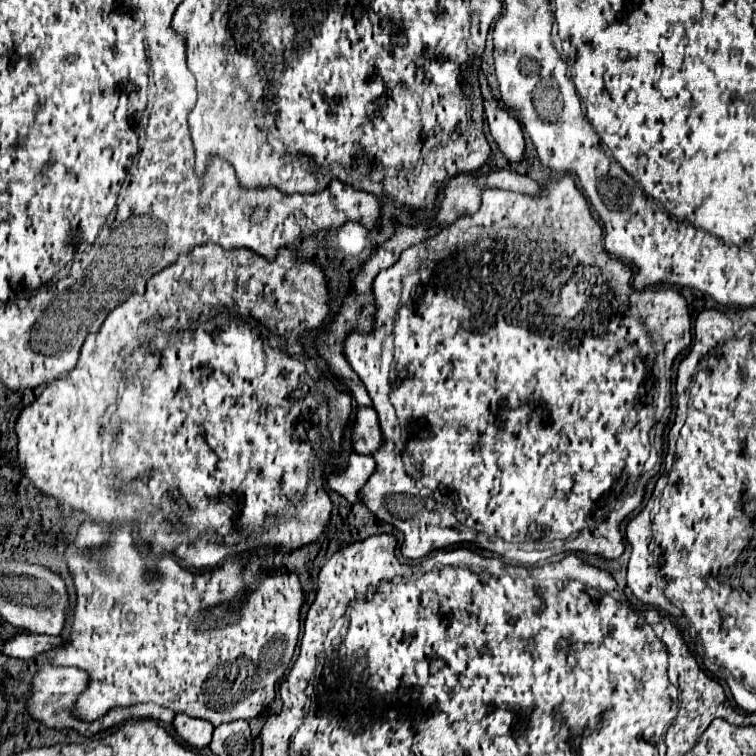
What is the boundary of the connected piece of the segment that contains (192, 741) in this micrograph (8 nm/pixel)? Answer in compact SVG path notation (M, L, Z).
M176 714L174 718L174 728L178 732L178 736L192 748L206 748L212 740L212 732L214 732L214 726L206 720L200 720L200 718L192 718L192 716L186 716L186 714Z

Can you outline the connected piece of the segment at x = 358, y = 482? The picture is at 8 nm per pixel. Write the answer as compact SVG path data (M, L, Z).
M354 452L348 460L348 466L340 474L328 476L328 486L332 490L336 490L338 494L342 494L352 504L362 502L360 490L362 490L364 482L368 482L372 470L376 470L374 458L372 456L360 456Z

